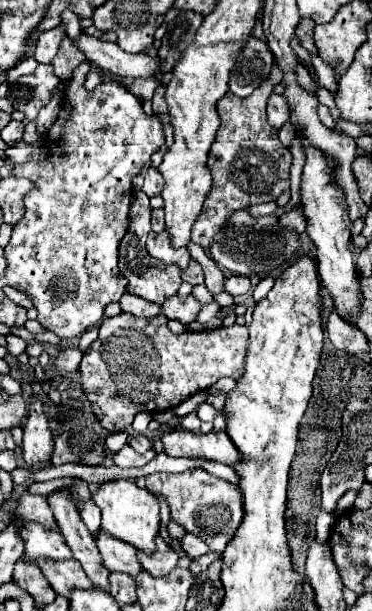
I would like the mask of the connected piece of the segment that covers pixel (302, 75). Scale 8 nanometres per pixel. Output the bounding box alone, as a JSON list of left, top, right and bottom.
[295,65,315,93]

